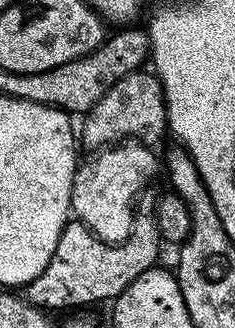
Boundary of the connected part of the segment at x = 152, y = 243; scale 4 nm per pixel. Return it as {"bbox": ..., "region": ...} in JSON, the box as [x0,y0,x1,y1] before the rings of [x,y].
{"bbox":[22,208,162,311],"region":[[[137,208],[133,212],[130,235],[117,245],[107,245],[104,241],[99,241],[82,222],[75,219],[69,220],[62,231],[60,242],[50,263],[46,263],[42,275],[23,285],[22,296],[26,303],[45,311],[53,311],[52,309],[76,311],[79,310],[76,309],[79,305],[96,305],[99,301],[111,303],[118,295],[122,295],[122,291],[126,291],[126,287],[130,287],[130,283],[134,283],[134,279],[138,279],[138,275],[142,275],[142,271],[150,271],[159,262],[156,260],[160,257],[160,248],[162,248],[162,242],[156,214],[149,210],[147,213],[146,210]]]}

